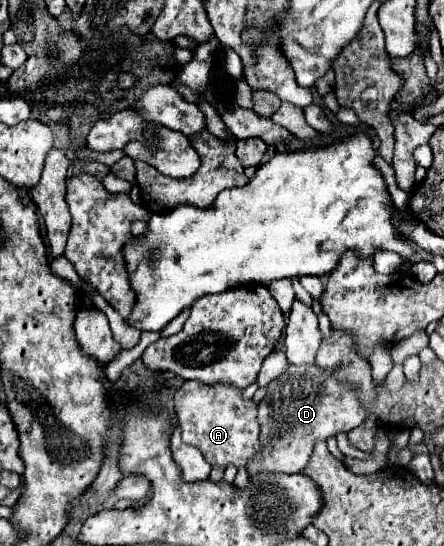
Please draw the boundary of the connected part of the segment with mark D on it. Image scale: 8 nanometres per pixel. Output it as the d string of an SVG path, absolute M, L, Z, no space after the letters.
M289 366L285 374L269 382L267 394L259 404L261 444L263 454L255 456L249 464L249 476L261 472L297 474L301 472L311 456L317 440L327 440L337 432L349 432L357 428L369 414L351 386L343 386L331 376L323 374L317 366Z

